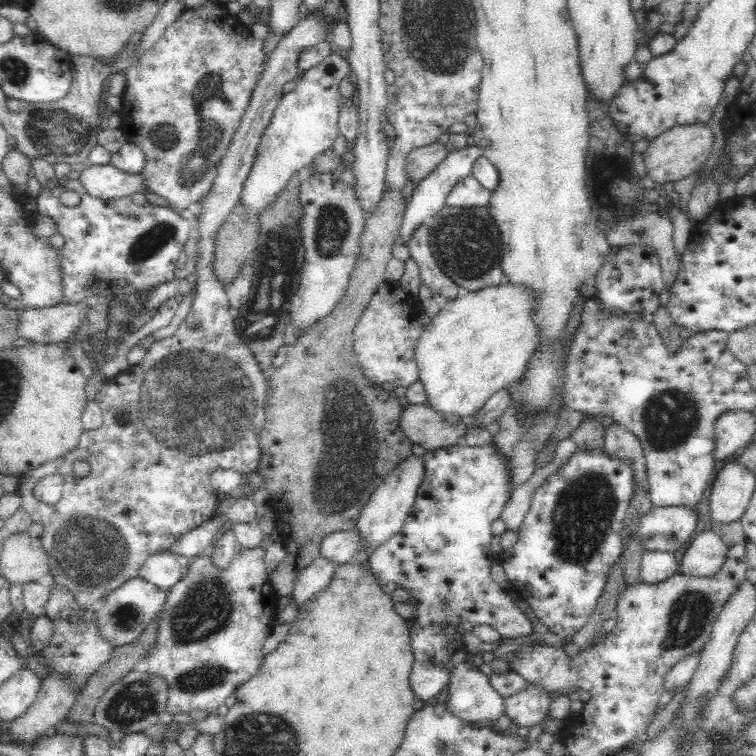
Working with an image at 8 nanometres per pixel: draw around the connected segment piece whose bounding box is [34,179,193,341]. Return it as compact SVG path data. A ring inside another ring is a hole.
M65 179L52 189L42 189L34 198L36 212L49 216L56 221L57 231L64 236L65 244L60 249L62 264L62 283L64 283L64 303L84 301L90 305L88 316L76 331L75 336L88 341L106 334L107 306L114 295L126 299L136 310L143 309L136 299L136 290L152 288L161 282L174 279L174 269L190 232L193 227L170 205L156 206L146 201L135 204L128 196L112 197L109 199L94 198L86 193L79 179ZM74 191L80 196L76 206L67 206L60 201L62 194Z

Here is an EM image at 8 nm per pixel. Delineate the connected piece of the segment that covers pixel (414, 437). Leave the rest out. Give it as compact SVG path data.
M404 402L397 424L412 444L422 445L426 451L434 451L463 444L467 420L452 414L438 415L425 404Z

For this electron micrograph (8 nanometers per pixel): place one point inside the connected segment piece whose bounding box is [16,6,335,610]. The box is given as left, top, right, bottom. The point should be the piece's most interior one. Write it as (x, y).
(196, 403)

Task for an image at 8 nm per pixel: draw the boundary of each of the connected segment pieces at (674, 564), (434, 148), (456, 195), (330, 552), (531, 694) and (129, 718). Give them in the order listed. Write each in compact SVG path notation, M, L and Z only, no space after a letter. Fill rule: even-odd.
M644 551L639 578L646 583L660 582L680 571L676 556L670 551Z
M437 141L411 150L405 158L407 176L411 176L413 182L418 184L418 181L444 160L449 150L447 145L439 144Z
M471 174L457 182L454 189L447 196L445 204L456 208L482 208L489 203L491 192L480 186Z
M356 530L334 532L321 540L318 557L329 560L338 567L349 562L358 551L361 551L362 545L363 542Z
M528 684L526 690L503 698L503 714L514 726L522 728L538 726L549 712L552 702L548 698L549 693L548 690Z
M130 670L128 674L113 682L96 704L91 724L102 726L107 731L133 733L144 731L161 722L161 714L167 710L168 681L162 675L151 674L149 670Z

